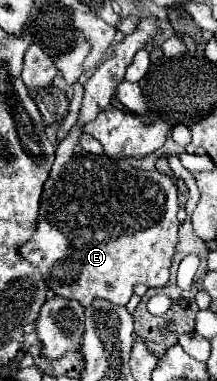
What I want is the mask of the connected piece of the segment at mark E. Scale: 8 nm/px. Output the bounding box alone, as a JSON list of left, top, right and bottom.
[19,17,179,307]

